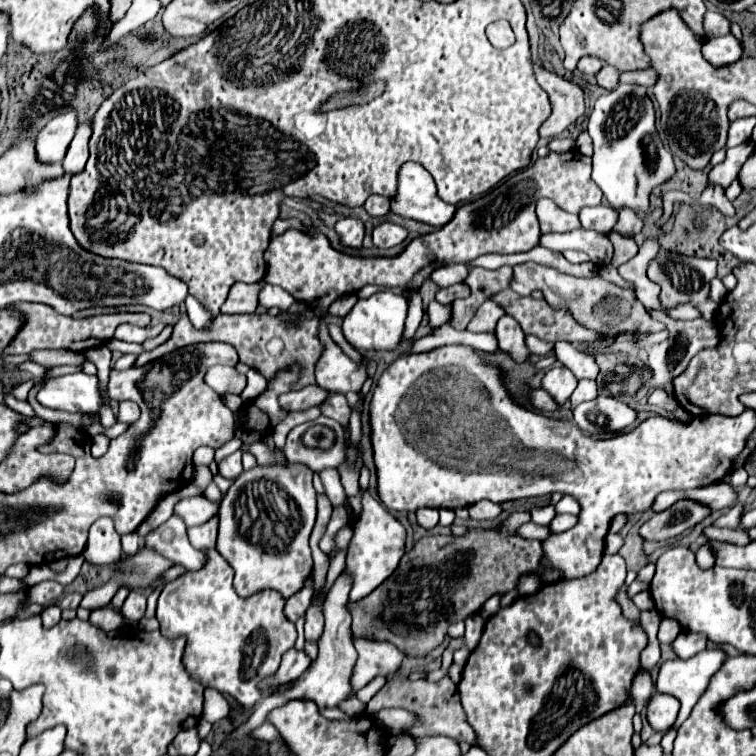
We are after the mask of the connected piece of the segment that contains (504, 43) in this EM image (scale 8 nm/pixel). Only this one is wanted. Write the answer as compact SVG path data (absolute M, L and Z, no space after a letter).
M497 21L497 23L489 25L487 35L491 37L491 43L493 43L495 47L499 47L499 49L509 47L509 45L515 43L515 33L513 33L509 21Z

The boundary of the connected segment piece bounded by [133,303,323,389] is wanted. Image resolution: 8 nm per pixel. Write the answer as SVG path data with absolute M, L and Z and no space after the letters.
M293 303L293 307L289 309L289 317L271 317L271 315L257 315L257 313L247 313L247 315L223 315L219 313L209 325L205 325L203 329L197 329L193 327L193 323L189 321L187 313L177 321L175 329L173 329L173 335L159 347L155 347L153 351L147 351L147 353L141 353L135 361L133 367L143 367L145 363L149 361L155 361L179 347L185 347L185 345L193 345L193 343L207 343L207 341L225 341L225 343L231 343L237 353L239 353L239 359L243 363L247 363L249 367L253 367L255 371L259 371L265 379L271 379L275 375L275 371L291 365L291 363L299 363L303 367L303 375L299 379L299 383L293 387L293 389L299 389L299 387L305 387L309 383L315 383L315 375L313 375L313 367L315 367L315 361L319 359L321 355L321 343L317 339L317 325L319 321L313 319L313 321L303 321L301 325L295 325L293 321L293 313L297 311L303 311L307 309L307 305L299 305L299 303Z

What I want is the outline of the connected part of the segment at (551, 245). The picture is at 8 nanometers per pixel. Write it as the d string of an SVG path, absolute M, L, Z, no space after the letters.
M575 229L567 233L549 233L541 235L541 245L551 251L565 251L565 249L577 249L589 255L589 259L597 265L609 265L613 259L613 245L607 237L587 231L587 229Z

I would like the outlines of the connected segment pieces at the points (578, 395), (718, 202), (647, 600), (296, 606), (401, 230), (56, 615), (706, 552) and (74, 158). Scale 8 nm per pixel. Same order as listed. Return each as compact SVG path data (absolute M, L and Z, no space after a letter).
M583 379L583 381L579 381L577 389L571 395L571 409L575 409L583 401L591 401L595 397L597 397L597 385L595 385L595 381Z
M707 185L705 191L699 195L699 199L695 199L693 203L699 203L699 205L713 205L713 207L717 207L723 215L727 215L727 217L733 217L733 215L735 215L735 207L731 205L729 199L725 199L725 193L723 193L721 187Z
M649 590L636 594L632 598L632 601L635 603L635 605L640 611L651 610L655 607L654 601L651 597Z
M304 587L291 596L285 605L285 616L295 623L299 617L306 613L307 609L311 605L312 595L313 590L310 587Z
M383 221L381 225L375 227L373 243L375 243L375 247L393 247L393 245L401 243L405 237L407 237L407 229L403 225Z
M51 605L51 607L47 607L47 609L41 613L41 619L43 619L43 627L51 629L53 625L59 623L59 619L61 619L61 609L59 609L57 605Z
M701 545L701 549L697 551L697 563L701 569L709 569L715 565L715 557L713 557L709 545Z
M87 121L77 129L77 133L69 145L69 151L63 159L63 169L67 173L75 175L75 173L81 173L85 169L87 159L89 159L89 149L87 149L89 137L91 137L91 123Z

